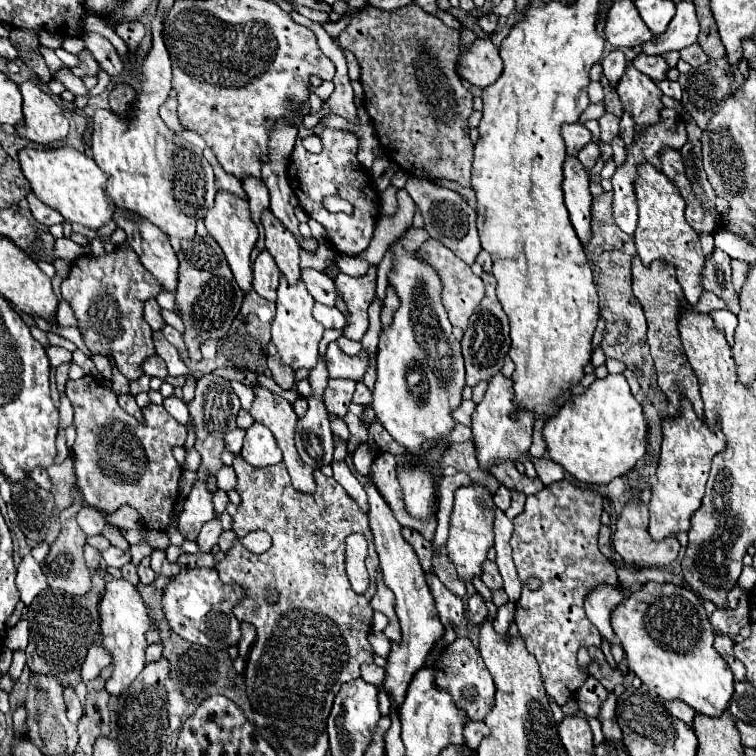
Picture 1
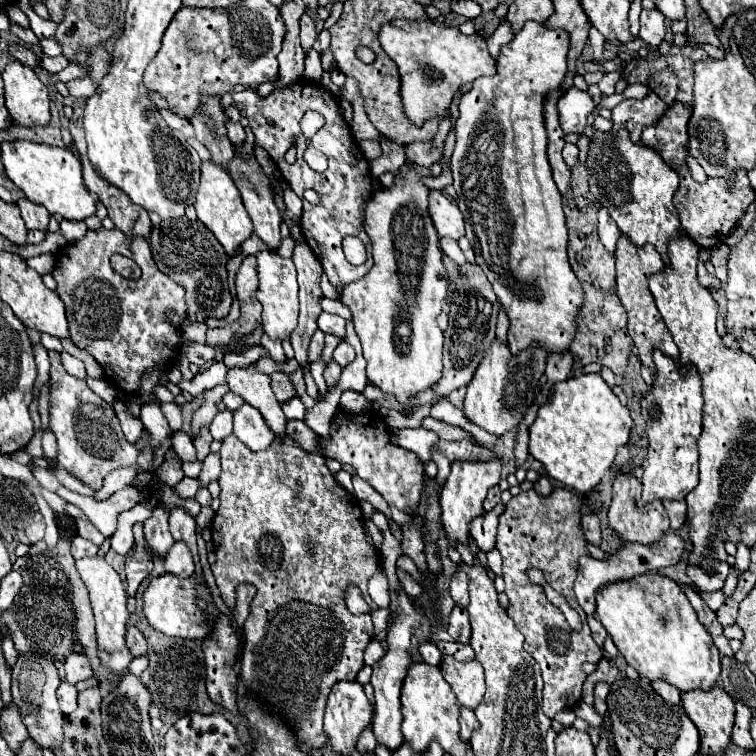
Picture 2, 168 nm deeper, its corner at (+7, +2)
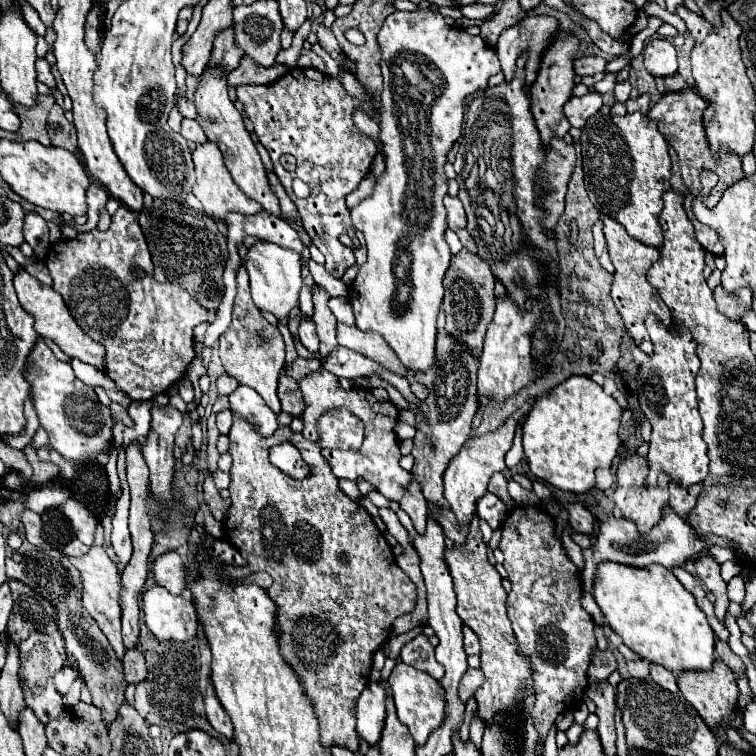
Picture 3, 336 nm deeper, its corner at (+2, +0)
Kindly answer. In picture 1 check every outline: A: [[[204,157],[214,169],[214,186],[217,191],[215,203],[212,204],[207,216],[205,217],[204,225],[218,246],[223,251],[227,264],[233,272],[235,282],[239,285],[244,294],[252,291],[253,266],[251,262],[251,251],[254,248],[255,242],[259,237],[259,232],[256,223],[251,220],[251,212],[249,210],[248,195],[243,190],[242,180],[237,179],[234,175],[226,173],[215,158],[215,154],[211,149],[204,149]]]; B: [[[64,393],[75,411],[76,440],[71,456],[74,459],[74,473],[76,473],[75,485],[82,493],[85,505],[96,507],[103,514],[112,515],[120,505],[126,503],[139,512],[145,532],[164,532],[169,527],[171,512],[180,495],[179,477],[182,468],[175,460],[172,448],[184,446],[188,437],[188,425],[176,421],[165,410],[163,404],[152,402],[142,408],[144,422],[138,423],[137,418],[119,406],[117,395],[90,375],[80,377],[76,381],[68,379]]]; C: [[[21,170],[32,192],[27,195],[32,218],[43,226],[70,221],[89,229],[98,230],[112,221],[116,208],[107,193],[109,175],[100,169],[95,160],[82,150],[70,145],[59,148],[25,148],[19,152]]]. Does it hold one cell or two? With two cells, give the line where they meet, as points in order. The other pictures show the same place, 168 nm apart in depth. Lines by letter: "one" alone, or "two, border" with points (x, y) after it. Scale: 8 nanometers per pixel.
A: two, border (217, 192), (224, 190), (247, 200)
B: one
C: two, border (32, 191), (48, 206), (65, 220)

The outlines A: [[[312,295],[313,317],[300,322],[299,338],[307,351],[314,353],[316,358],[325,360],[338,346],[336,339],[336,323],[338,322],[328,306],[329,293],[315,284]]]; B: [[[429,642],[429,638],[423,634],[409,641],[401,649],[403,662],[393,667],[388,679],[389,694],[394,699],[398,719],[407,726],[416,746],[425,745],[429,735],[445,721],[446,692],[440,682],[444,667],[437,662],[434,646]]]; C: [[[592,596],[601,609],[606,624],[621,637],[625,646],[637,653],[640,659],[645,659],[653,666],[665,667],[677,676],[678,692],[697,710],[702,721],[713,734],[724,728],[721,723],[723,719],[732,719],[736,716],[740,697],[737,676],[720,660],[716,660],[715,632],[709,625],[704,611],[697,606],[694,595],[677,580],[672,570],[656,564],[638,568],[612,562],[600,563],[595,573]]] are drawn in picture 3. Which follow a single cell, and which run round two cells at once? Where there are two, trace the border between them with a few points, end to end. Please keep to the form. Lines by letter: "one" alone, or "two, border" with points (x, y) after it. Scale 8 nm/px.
A: two, border (312, 319), (319, 339), (316, 354)
B: two, border (403, 662), (421, 670), (426, 670), (439, 680)
C: two, border (715, 659), (710, 670), (691, 670), (677, 676)

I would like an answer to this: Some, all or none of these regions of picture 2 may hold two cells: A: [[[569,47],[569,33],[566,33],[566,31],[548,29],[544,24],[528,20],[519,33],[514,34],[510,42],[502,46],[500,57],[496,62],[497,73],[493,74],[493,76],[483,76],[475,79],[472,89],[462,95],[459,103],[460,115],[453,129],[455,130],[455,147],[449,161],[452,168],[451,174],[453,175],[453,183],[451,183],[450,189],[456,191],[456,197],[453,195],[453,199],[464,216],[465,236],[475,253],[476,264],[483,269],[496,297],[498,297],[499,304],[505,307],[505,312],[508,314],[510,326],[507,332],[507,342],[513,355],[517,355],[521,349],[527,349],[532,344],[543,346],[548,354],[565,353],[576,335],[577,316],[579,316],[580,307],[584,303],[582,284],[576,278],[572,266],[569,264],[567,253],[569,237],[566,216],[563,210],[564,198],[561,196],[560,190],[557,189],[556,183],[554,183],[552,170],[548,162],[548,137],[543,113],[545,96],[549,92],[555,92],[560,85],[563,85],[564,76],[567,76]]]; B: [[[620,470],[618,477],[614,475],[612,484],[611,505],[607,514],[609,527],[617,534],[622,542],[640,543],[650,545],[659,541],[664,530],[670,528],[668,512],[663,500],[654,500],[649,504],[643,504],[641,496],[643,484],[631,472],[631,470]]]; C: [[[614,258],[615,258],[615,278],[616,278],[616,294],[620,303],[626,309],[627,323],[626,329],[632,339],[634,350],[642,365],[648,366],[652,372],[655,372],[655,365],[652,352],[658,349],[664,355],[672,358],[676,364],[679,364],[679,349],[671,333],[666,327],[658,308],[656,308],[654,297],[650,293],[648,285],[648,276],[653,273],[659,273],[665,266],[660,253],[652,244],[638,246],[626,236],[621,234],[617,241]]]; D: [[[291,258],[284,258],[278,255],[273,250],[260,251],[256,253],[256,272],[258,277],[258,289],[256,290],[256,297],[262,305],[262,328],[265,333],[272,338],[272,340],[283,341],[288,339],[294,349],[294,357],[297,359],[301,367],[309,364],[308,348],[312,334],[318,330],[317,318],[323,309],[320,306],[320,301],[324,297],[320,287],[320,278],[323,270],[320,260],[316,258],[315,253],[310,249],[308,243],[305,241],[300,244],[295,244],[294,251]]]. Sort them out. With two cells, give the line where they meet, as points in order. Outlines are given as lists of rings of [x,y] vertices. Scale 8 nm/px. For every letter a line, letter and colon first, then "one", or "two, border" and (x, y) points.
A: one
B: one
C: one
D: two, border (291, 258), (296, 269), (296, 282), (298, 285), (298, 316), (289, 340)

